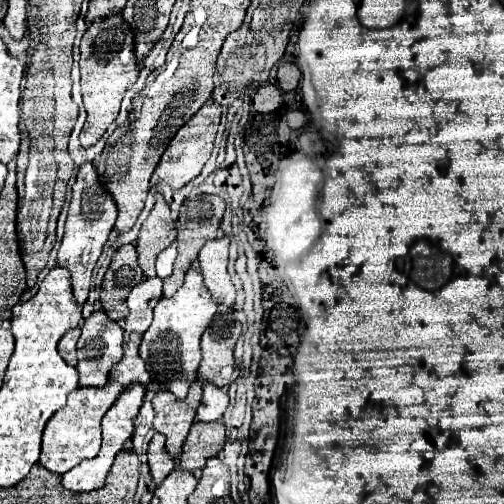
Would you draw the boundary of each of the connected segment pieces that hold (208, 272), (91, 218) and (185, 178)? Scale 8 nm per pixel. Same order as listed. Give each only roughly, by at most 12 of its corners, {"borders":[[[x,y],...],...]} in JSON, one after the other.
{"borders":[[[227,236],[207,242],[199,268],[211,300],[231,308],[227,274]],[[93,164],[73,184],[57,266],[83,306],[117,208]],[[203,104],[151,176],[179,190],[211,156],[221,106]]]}

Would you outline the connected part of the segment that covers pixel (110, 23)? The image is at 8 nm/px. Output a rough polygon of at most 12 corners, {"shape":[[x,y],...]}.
{"shape":[[117,14],[81,38],[81,146],[101,140],[139,76]]}

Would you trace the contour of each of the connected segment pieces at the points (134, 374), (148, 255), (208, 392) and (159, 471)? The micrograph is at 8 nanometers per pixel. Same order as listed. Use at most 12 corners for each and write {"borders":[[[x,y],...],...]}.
{"borders":[[[131,334],[103,388],[77,388],[43,430],[39,462],[65,474],[101,448],[101,418],[149,384]],[[161,194],[137,238],[139,266],[155,276],[157,254],[177,238]],[[213,384],[203,386],[197,420],[221,420],[229,396]],[[165,438],[149,442],[147,464],[159,486],[175,468],[165,452]]]}

